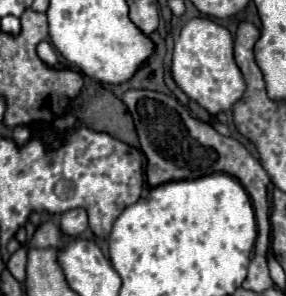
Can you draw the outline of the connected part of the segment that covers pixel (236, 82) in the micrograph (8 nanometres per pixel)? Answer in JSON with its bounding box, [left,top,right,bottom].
[171,18,245,114]

